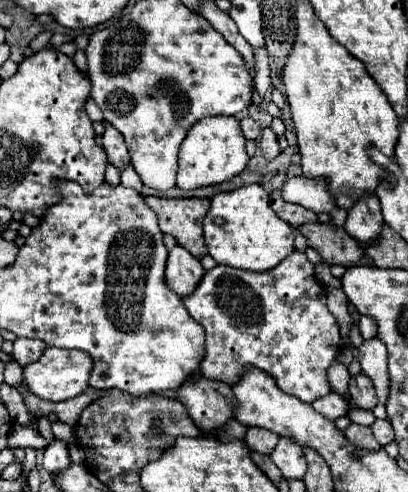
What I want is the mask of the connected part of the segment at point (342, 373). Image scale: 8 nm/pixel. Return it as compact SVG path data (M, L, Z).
M336 362L330 370L328 370L328 380L332 384L332 390L334 392L340 392L340 394L346 394L348 392L348 370L342 362Z

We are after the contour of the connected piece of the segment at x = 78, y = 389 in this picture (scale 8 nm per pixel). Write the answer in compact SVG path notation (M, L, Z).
M46 348L46 352L32 364L26 366L24 378L30 386L30 392L40 396L42 400L50 402L62 402L68 398L74 398L82 394L90 386L90 372L94 368L94 362L90 354L82 350L62 350L62 348Z

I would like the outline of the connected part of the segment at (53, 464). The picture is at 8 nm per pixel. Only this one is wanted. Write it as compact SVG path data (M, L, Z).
M54 440L46 450L44 450L44 460L42 460L44 468L54 474L54 472L60 472L64 468L70 466L70 456L68 456L68 448L64 442L60 440Z

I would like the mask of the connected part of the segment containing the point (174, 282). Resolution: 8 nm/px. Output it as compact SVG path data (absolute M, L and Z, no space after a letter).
M174 246L168 252L166 286L180 298L186 298L186 294L194 292L194 286L198 286L202 274L204 274L202 264L186 248Z

